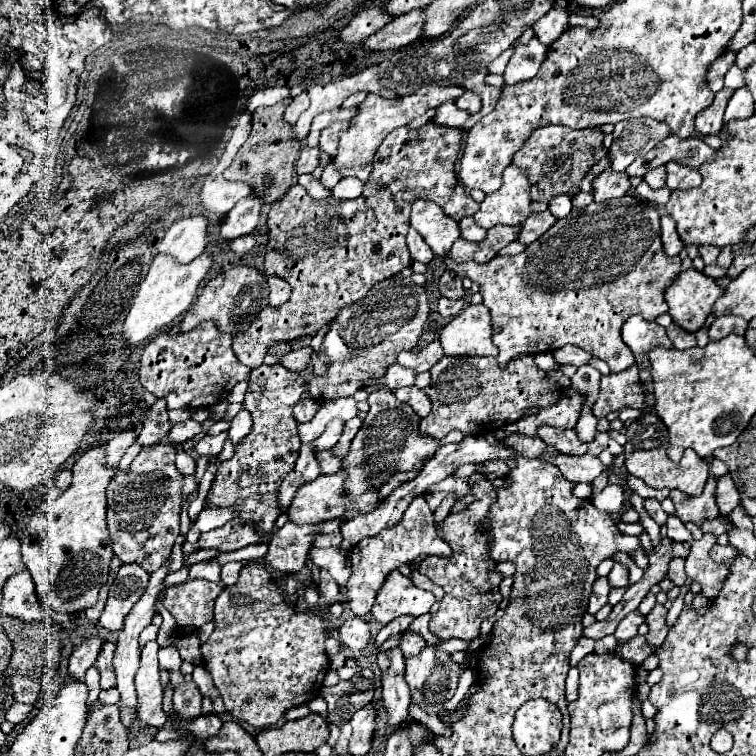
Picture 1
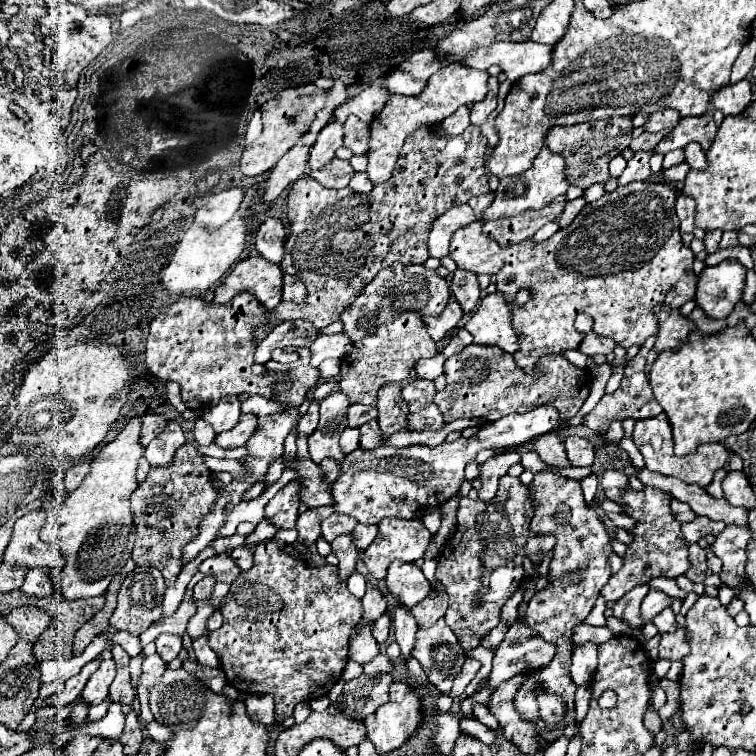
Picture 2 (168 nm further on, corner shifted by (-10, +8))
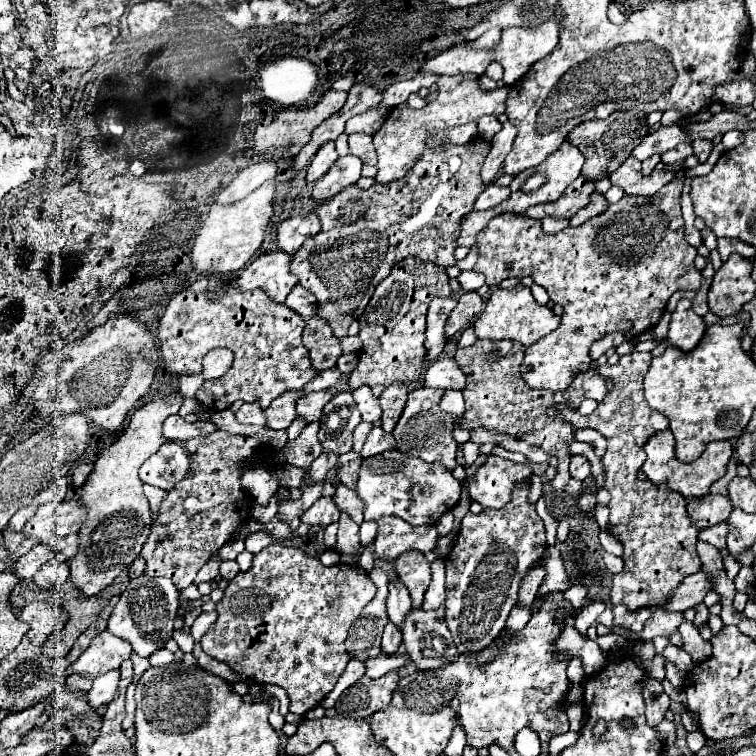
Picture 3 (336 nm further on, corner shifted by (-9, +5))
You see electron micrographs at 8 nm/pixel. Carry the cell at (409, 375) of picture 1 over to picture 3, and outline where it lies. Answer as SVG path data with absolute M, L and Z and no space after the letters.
M440 357L440 359L434 359L434 363L430 363L430 367L426 369L424 385L462 391L466 387L466 375L464 371L460 371L454 359Z

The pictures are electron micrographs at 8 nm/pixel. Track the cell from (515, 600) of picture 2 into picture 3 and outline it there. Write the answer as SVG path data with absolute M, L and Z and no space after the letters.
M502 339L502 341L476 341L472 347L464 347L458 349L454 359L456 363L462 367L462 371L466 373L468 381L466 381L466 389L464 393L464 401L466 401L466 415L462 419L462 427L468 431L474 429L488 429L492 433L502 433L502 435L510 435L514 439L522 439L528 441L532 445L544 445L546 441L546 451L558 457L560 463L560 473L550 481L552 491L554 491L554 499L560 497L564 485L570 479L568 473L568 463L570 463L570 443L574 443L574 427L570 427L554 409L552 403L554 401L564 401L570 407L580 407L580 403L584 399L604 399L608 389L606 389L606 379L602 375L598 375L594 369L588 369L586 373L580 373L572 385L562 391L562 393L554 393L554 391L544 391L544 389L530 389L526 387L526 381L522 379L520 373L520 365L522 365L522 355L524 355L524 347L522 343L514 343L512 339Z

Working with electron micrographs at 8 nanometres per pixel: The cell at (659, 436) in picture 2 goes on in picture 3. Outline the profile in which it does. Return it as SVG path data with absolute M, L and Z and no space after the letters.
M666 429L662 433L656 433L648 443L646 443L646 463L642 467L642 471L646 473L646 477L652 483L666 483L670 491L678 491L684 497L704 497L710 489L710 485L718 479L724 477L726 473L726 465L728 459L732 457L732 443L730 441L714 441L706 447L706 451L700 455L700 459L696 459L694 463L682 463L674 457L674 437L672 433Z

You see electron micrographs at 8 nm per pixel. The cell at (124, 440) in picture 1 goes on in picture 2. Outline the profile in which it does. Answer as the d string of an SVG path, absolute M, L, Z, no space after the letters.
M145 414L143 416L143 428L141 428L141 444L149 444L167 424L165 416L157 416L157 414Z

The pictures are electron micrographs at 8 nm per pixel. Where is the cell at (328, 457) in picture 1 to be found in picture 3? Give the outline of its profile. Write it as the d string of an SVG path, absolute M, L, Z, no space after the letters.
M360 423L360 425L356 427L356 431L354 431L354 451L356 451L356 453L362 451L362 445L364 445L366 437L368 437L368 431L370 431L372 427L374 427L372 423Z

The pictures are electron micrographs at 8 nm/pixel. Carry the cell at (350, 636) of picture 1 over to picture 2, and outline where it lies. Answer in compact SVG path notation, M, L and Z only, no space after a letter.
M387 614L379 616L379 618L373 622L373 632L375 632L375 640L377 640L379 644L383 644L383 642L387 640L387 636L389 636L389 616L387 616Z

